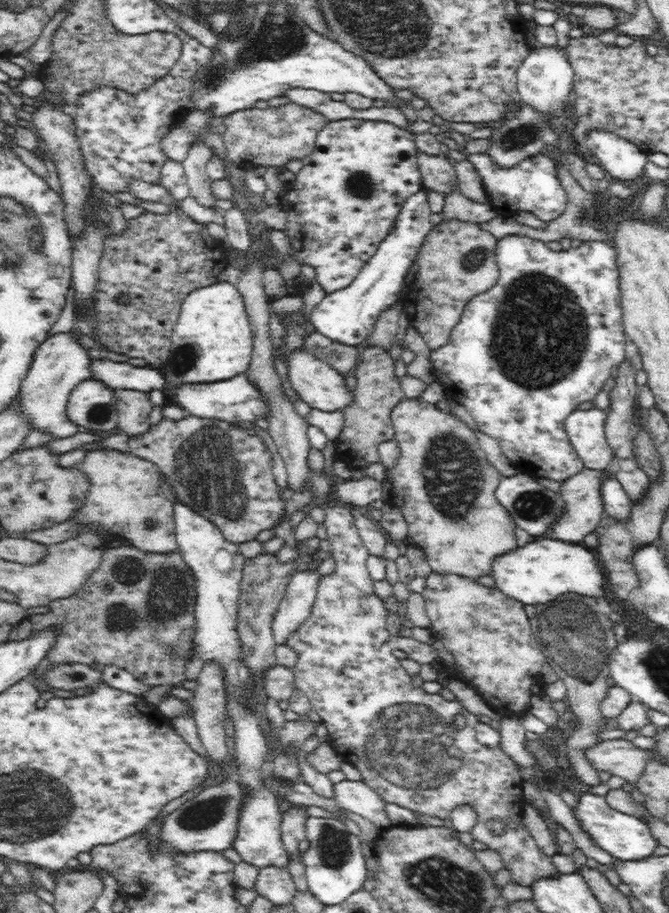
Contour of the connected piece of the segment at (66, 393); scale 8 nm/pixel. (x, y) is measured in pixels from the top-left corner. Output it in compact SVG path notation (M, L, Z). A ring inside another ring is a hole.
M72 330L50 335L40 343L17 395L20 399L20 411L28 419L30 430L49 432L52 439L74 436L76 432L80 432L78 425L67 416L67 402L73 389L80 382L91 378L90 364L93 361L91 356L88 357L86 348L72 335Z

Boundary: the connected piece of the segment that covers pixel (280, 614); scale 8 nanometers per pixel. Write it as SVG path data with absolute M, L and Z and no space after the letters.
M317 570L296 571L290 578L272 624L273 638L278 646L286 645L291 634L312 614L320 578Z

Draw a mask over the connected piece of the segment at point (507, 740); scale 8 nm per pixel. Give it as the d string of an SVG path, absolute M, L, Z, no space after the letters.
M502 718L500 720L500 747L519 768L532 768L536 764L534 756L524 747L527 731L520 718Z

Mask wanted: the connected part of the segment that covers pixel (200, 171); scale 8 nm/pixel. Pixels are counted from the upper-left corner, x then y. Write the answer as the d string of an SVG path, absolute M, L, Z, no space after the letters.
M194 144L188 151L187 158L181 163L183 165L190 191L189 196L195 198L198 204L204 208L214 208L217 199L212 195L210 183L207 176L206 166L208 160L214 156L214 150L205 144Z

